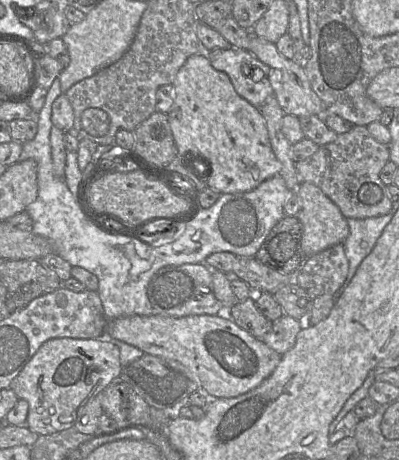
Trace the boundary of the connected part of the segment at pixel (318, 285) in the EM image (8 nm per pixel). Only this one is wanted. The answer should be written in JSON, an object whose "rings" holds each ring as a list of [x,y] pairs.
{"rings":[[[344,244],[333,245],[306,259],[304,265],[296,271],[297,285],[303,288],[312,298],[332,295],[338,291],[346,280],[349,261],[345,254]]]}

